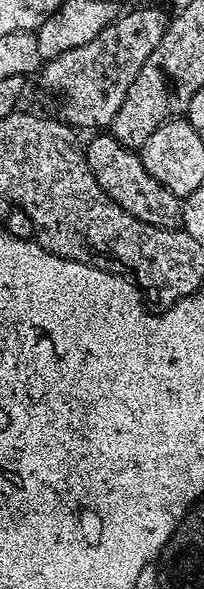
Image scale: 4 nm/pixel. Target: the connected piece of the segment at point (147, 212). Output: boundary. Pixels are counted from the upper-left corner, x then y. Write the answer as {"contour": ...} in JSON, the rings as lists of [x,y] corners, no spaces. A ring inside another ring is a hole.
{"contour":[[[97,132],[90,138],[93,139],[89,146],[84,147],[87,164],[95,180],[99,180],[99,188],[103,188],[103,192],[123,208],[123,212],[131,212],[135,220],[143,220],[143,224],[159,226],[162,230],[182,229],[182,199],[177,198],[175,192],[163,188],[163,184],[143,168],[143,160],[136,149],[119,144],[112,132]]]}

